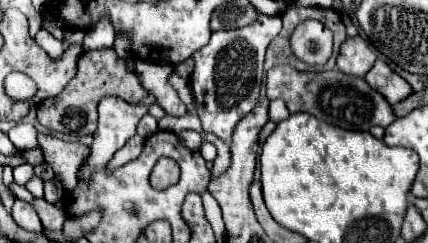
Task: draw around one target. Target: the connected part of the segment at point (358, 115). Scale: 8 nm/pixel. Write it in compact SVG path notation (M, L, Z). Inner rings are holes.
M290 65L272 67L266 73L266 95L270 99L284 99L290 113L306 111L316 119L338 125L342 129L368 131L374 125L388 127L396 119L390 103L376 89L372 89L364 79L340 73L338 69L322 73L302 73Z

